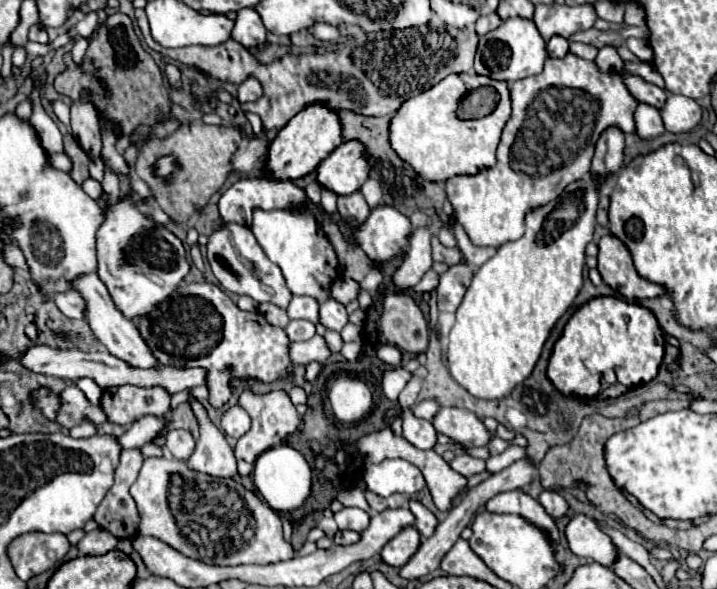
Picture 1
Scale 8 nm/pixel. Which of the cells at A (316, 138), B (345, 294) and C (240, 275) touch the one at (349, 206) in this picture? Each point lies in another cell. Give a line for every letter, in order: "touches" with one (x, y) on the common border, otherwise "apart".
A: apart
B: apart
C: apart

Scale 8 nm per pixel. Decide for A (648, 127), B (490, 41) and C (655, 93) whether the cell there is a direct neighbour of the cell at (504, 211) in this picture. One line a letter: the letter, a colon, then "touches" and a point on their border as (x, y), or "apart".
A: touches (634, 118)
B: touches (532, 75)
C: touches (628, 88)

